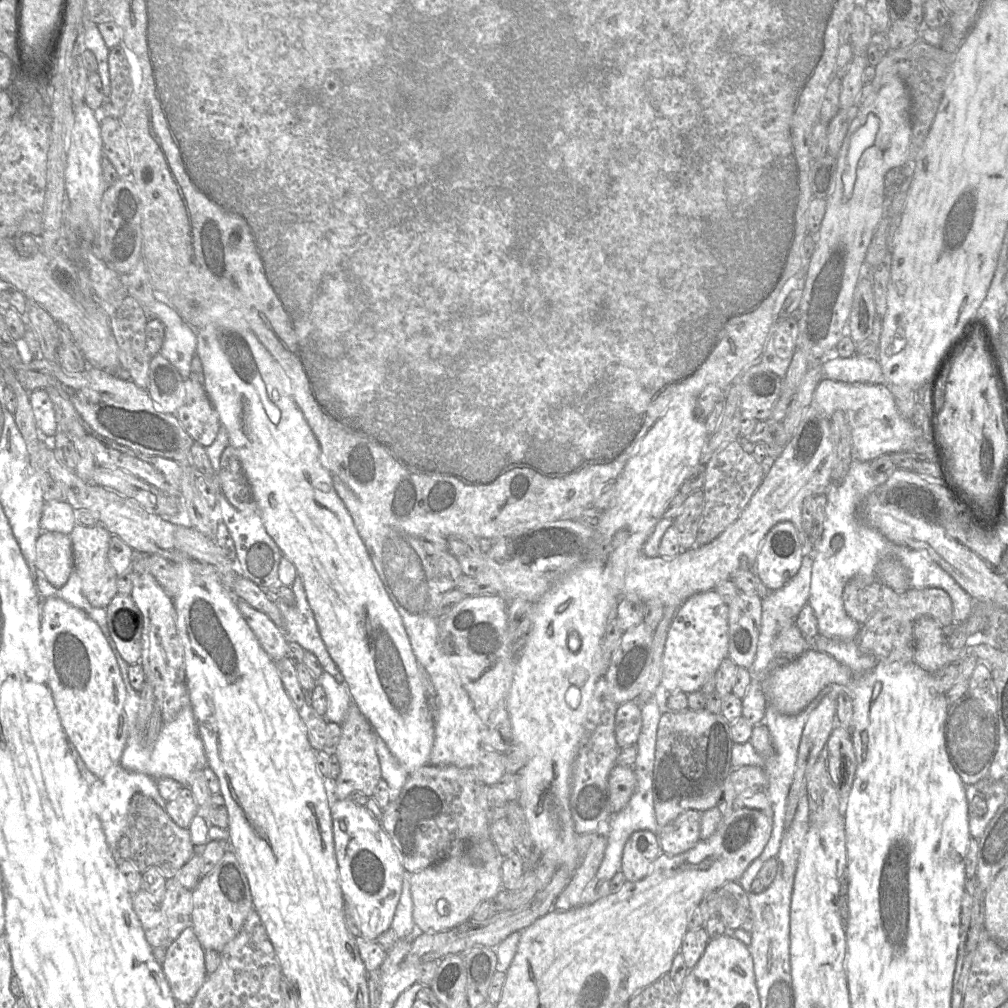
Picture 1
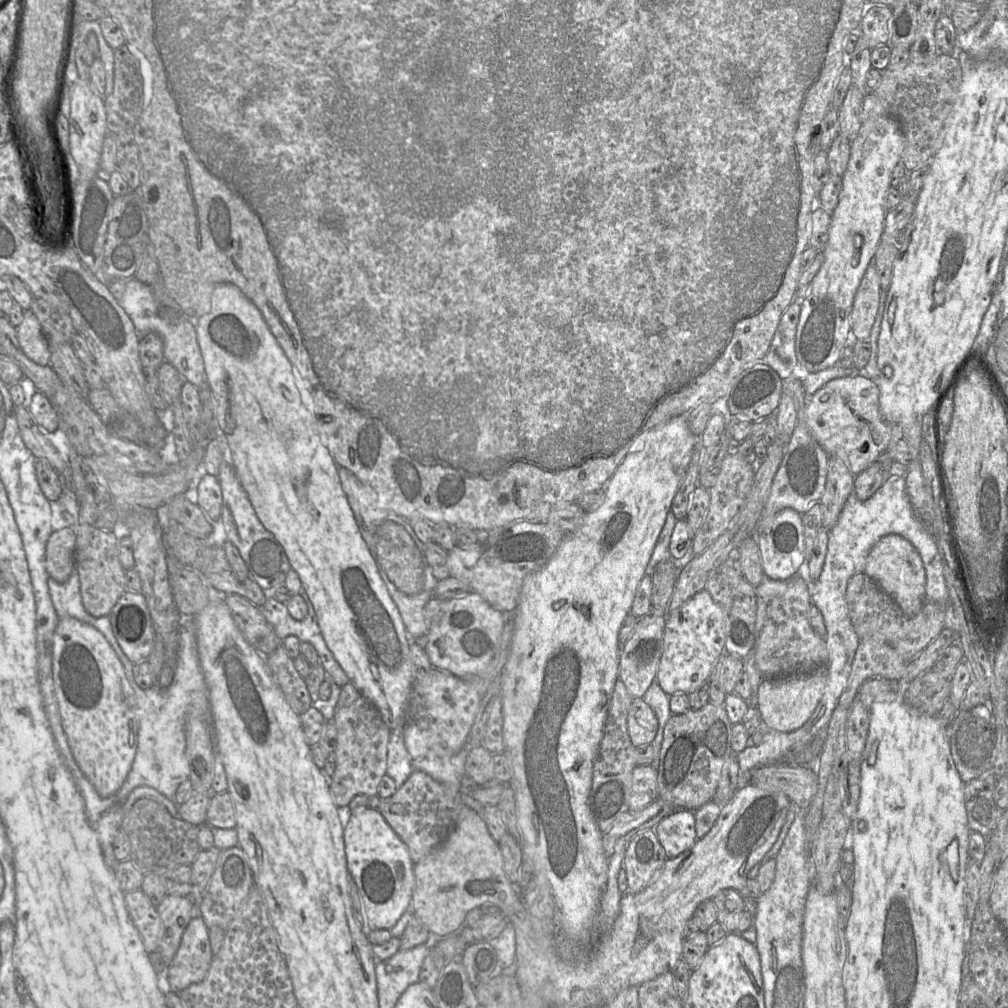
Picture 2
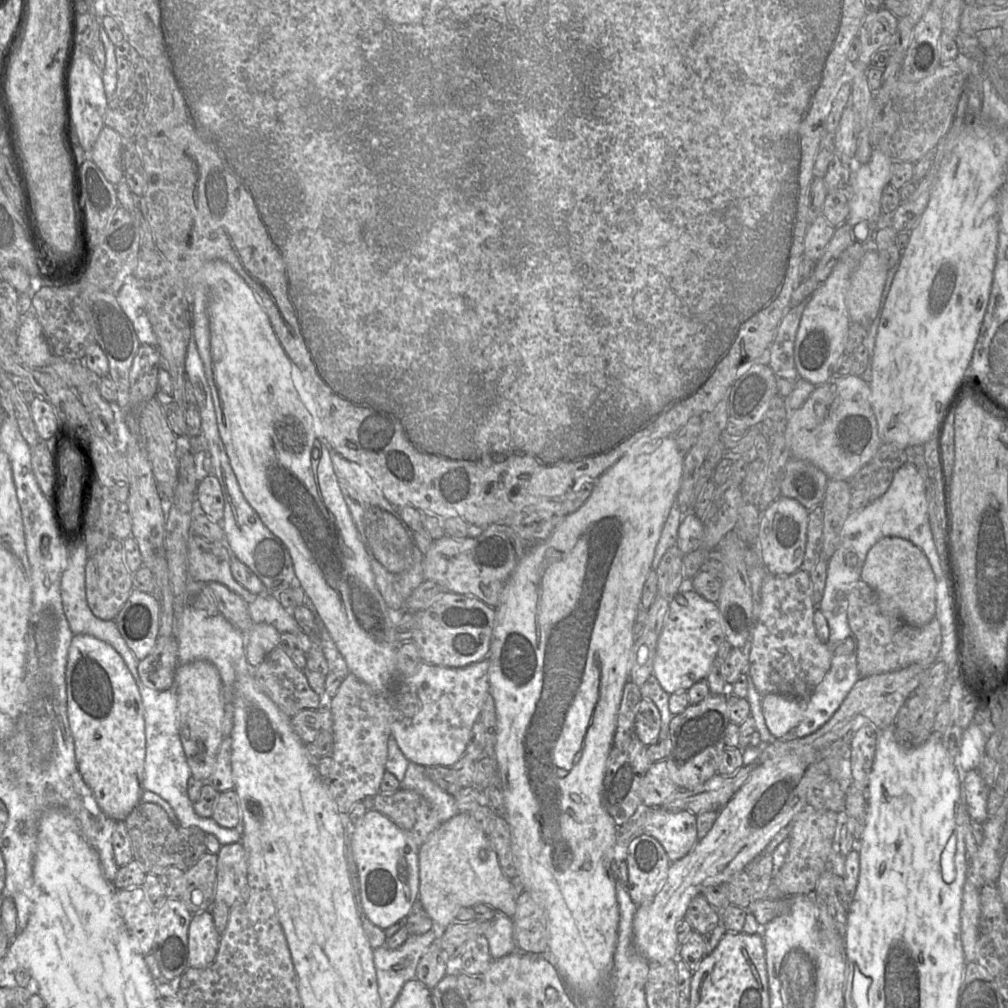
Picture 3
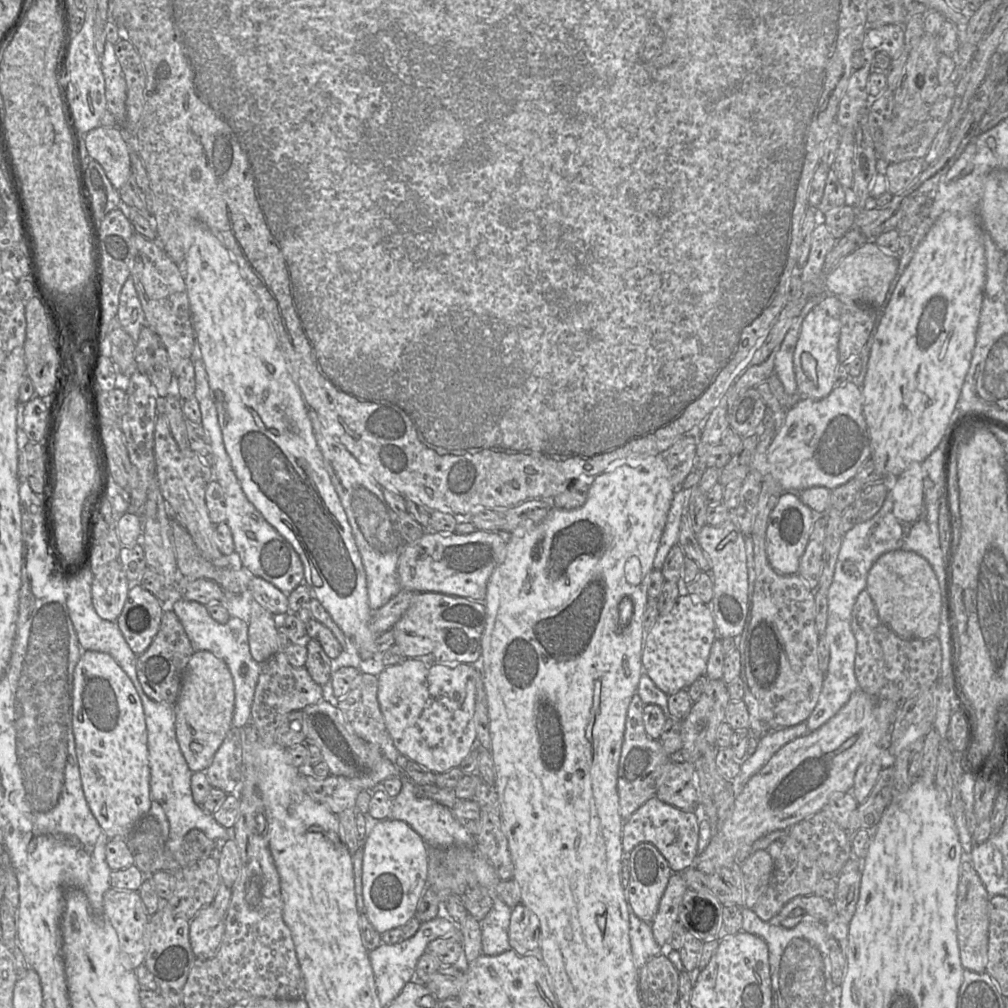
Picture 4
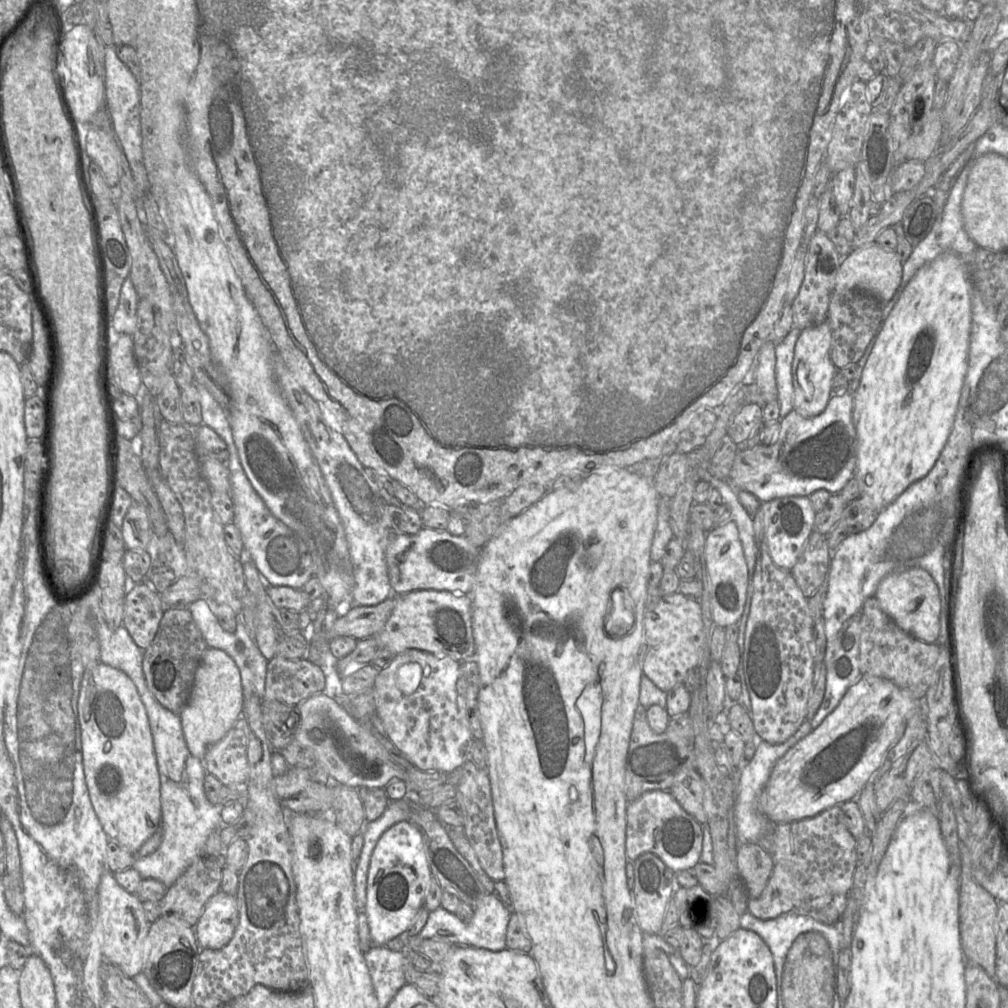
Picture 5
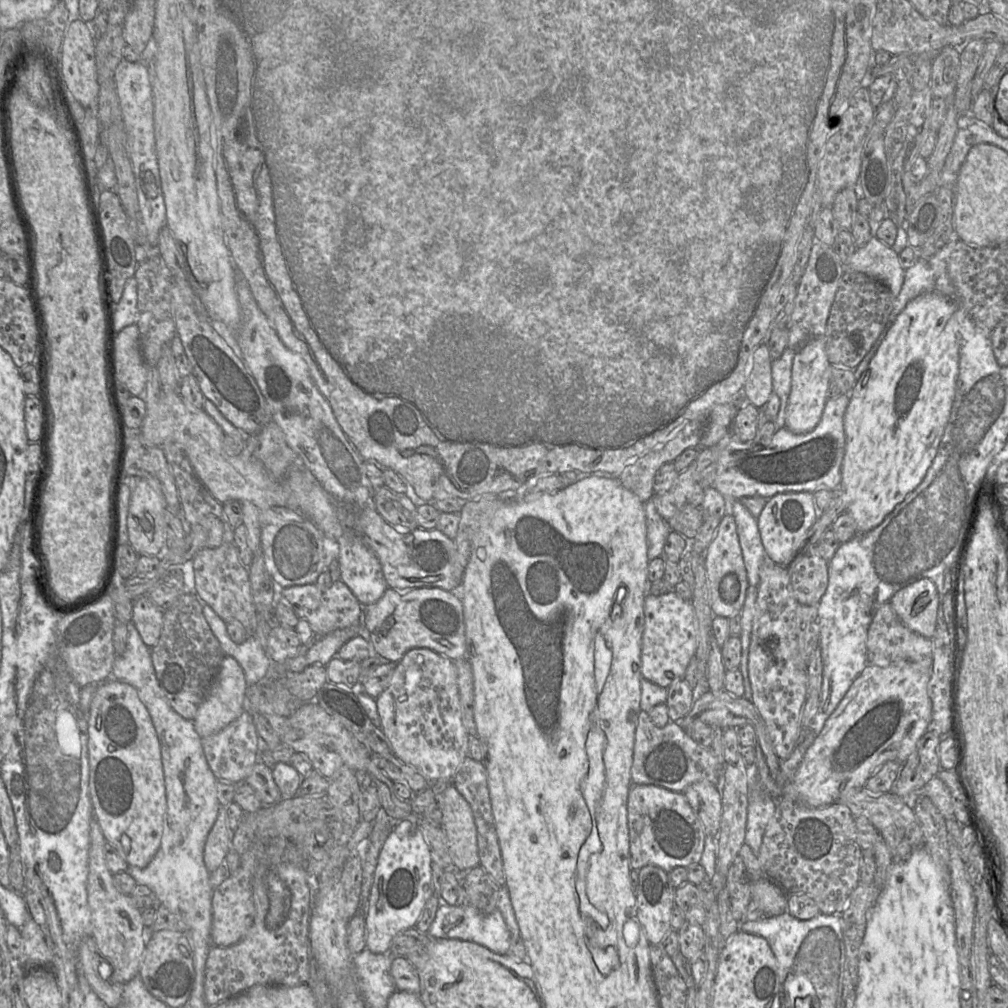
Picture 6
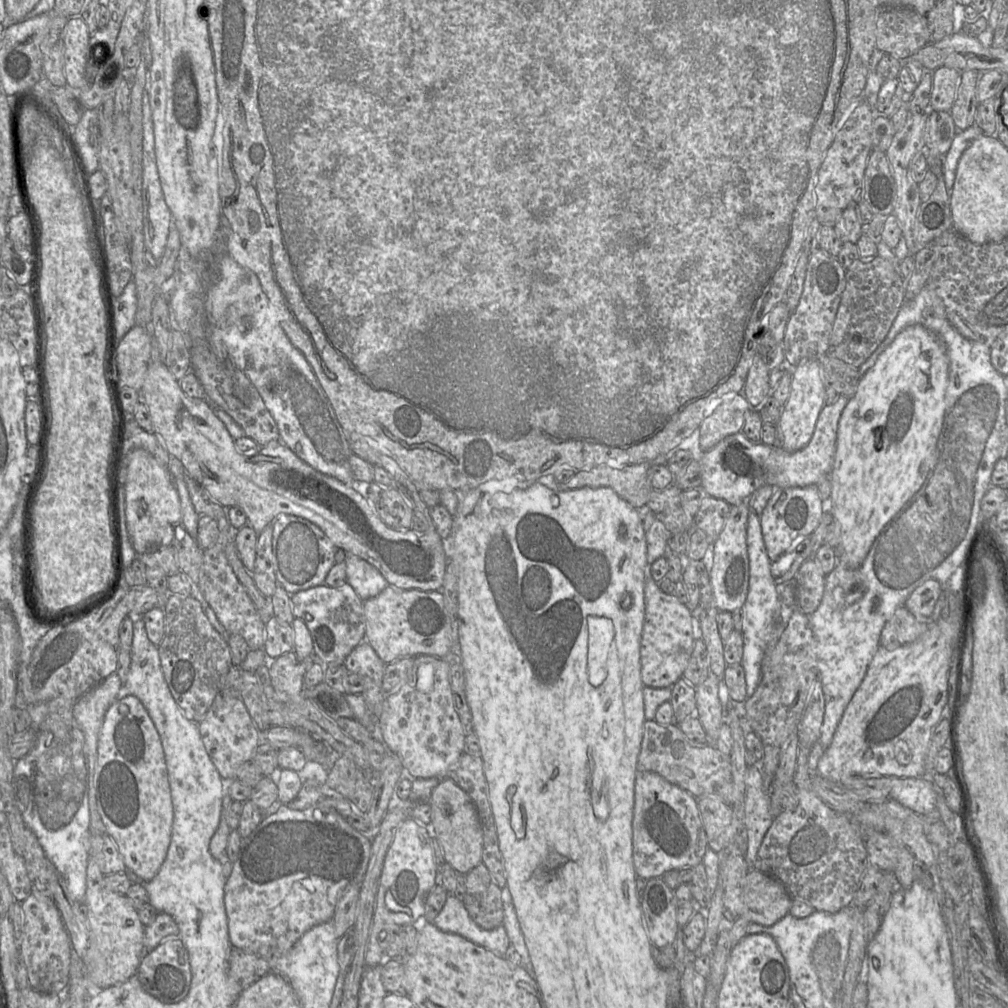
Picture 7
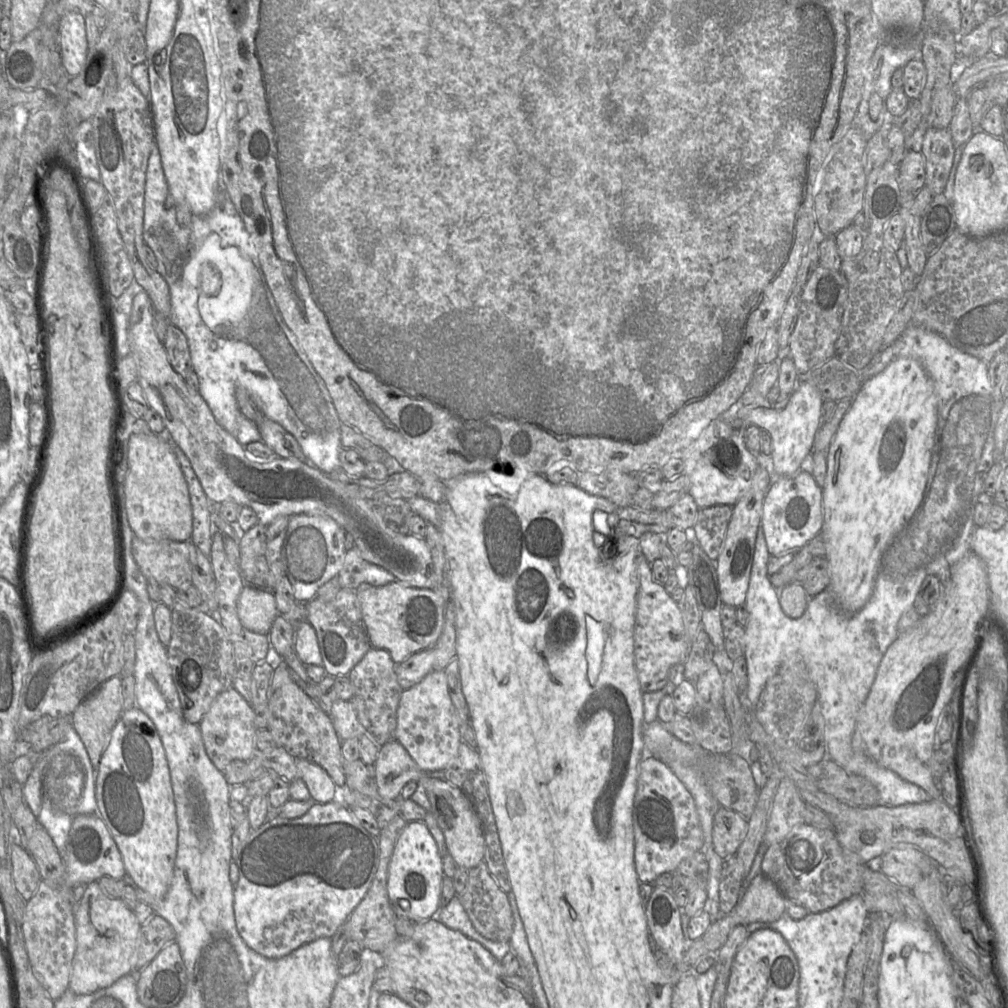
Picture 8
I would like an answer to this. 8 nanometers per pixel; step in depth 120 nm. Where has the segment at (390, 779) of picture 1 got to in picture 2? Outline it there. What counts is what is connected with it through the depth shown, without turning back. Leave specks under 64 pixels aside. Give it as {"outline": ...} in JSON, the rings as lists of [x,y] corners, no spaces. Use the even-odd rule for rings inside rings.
{"outline":[[[391,731],[387,745],[386,774],[400,788],[412,773],[412,757],[407,751],[401,731]]]}

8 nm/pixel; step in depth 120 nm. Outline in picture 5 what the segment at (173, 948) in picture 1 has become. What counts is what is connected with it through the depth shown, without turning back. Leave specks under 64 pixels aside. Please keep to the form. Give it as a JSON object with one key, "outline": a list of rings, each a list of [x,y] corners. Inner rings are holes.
{"outline":[[[219,890],[205,904],[194,926],[198,946],[212,950],[223,948],[232,939],[238,922],[236,895]]]}

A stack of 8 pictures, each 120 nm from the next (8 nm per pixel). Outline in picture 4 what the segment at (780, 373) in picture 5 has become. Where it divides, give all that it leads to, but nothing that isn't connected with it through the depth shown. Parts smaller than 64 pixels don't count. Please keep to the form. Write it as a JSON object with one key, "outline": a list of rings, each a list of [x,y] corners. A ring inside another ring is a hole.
{"outline":[[[800,313],[787,331],[774,360],[774,374],[781,382],[785,393],[794,396],[797,385],[793,368],[793,356],[798,341],[800,328],[808,313]]]}

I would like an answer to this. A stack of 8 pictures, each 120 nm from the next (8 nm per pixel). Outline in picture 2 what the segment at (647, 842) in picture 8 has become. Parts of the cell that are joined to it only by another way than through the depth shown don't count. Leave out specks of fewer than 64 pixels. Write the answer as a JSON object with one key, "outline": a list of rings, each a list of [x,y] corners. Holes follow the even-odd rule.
{"outline":[[[677,809],[664,817],[655,827],[656,835],[667,858],[690,849],[696,840],[695,811]]]}

